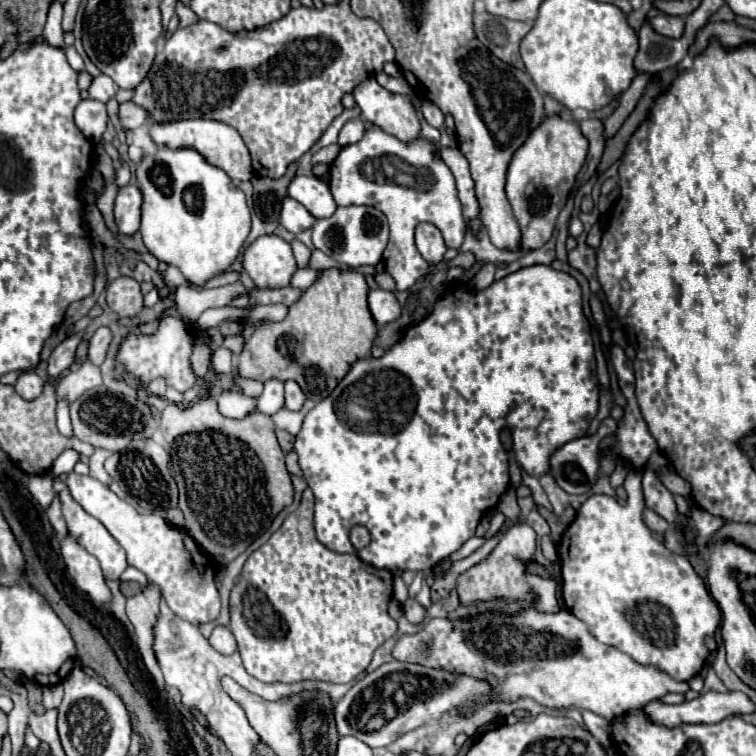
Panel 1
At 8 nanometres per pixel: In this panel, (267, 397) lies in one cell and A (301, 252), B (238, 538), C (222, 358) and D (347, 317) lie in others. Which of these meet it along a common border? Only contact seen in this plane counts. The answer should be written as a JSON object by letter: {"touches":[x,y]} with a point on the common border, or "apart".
{"A":"apart","B":{"touches":[263,413]},"C":"apart","D":{"touches":[274,378]}}

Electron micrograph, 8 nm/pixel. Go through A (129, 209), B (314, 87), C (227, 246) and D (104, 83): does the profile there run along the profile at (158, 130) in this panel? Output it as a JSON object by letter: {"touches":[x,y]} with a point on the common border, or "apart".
{"A":"apart","B":{"touches":[218,121]},"C":{"touches":[202,157]},"D":"apart"}

